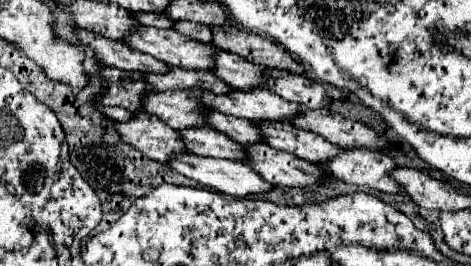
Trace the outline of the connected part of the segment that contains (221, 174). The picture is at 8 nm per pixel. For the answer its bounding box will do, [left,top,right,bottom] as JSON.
[166,153,272,197]

